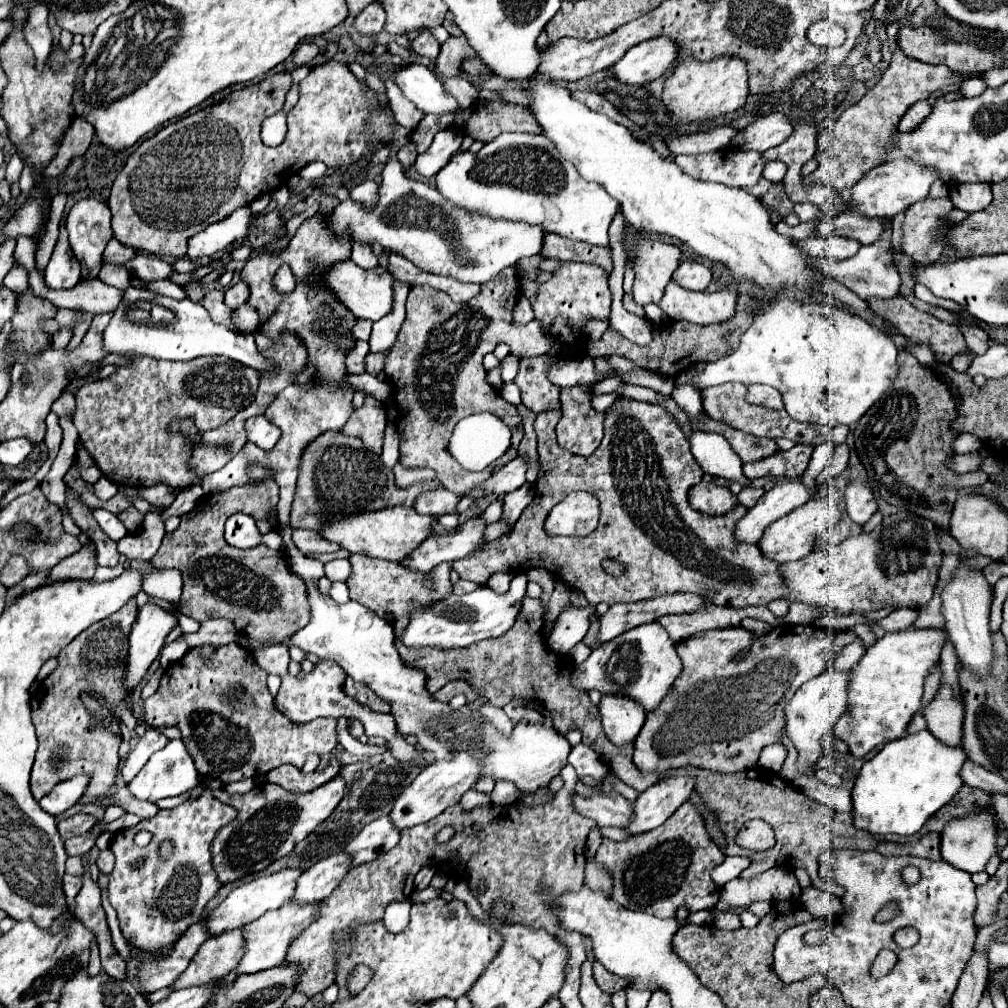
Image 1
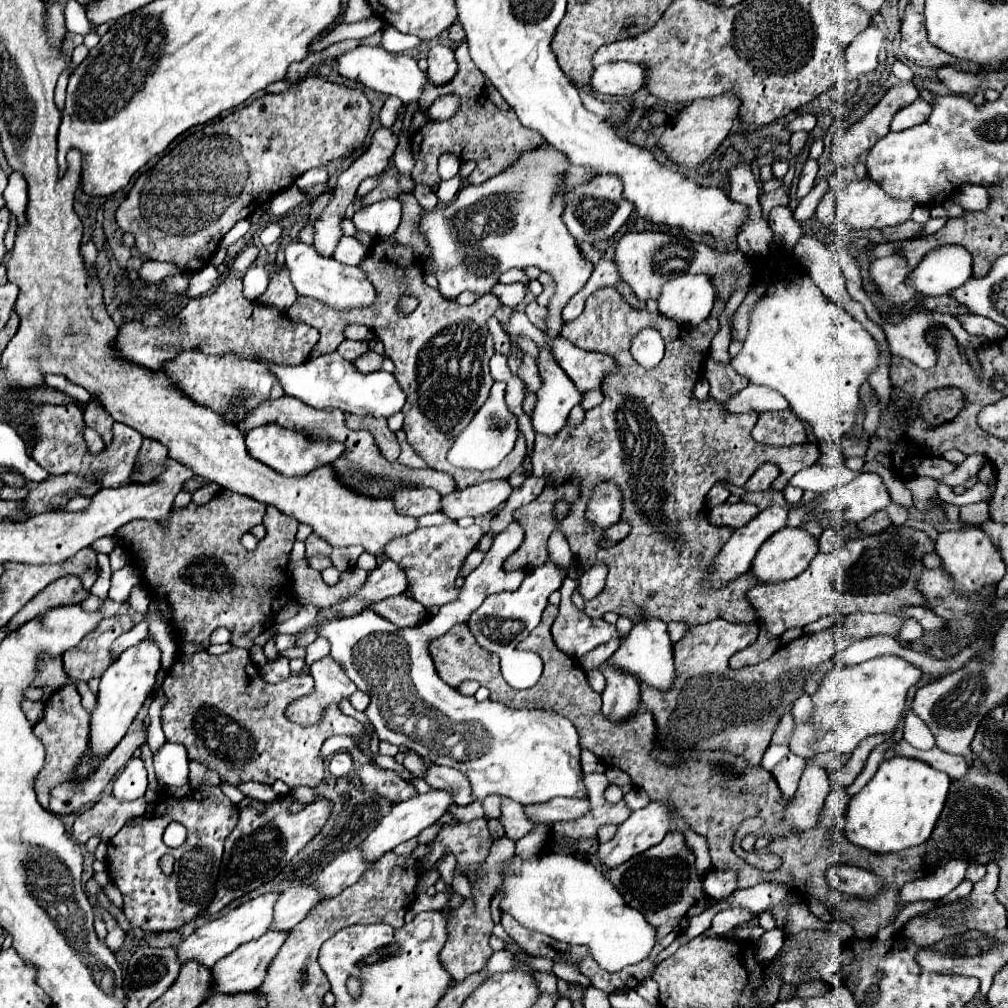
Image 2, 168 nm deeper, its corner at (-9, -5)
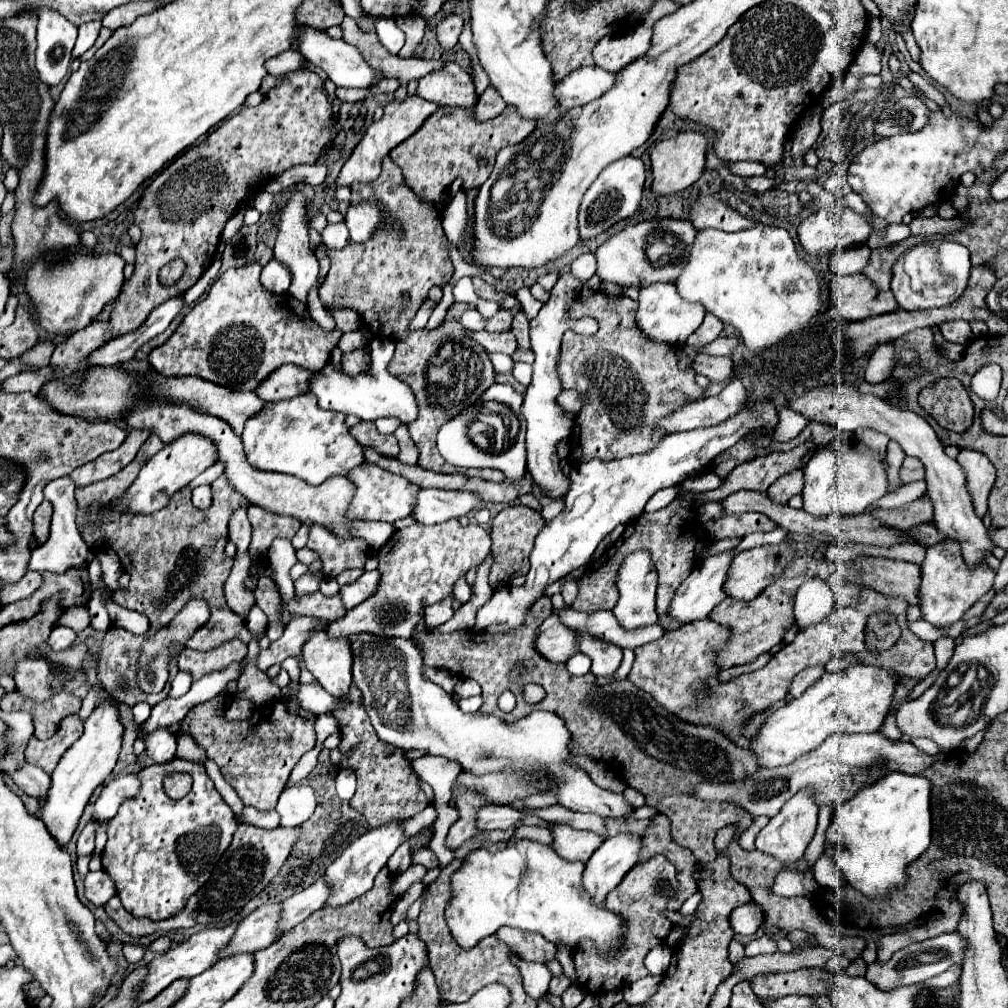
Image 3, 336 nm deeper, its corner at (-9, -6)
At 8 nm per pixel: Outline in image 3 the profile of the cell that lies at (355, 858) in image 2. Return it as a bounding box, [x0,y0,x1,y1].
[281,875,333,931]

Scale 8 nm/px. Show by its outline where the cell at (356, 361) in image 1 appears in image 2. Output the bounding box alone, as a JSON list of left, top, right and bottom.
[337,340,369,362]

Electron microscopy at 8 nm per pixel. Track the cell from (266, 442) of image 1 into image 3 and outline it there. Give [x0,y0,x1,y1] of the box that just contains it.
[241,395,363,485]

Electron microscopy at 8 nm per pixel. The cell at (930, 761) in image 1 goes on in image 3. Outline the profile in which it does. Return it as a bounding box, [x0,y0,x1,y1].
[825,771,931,897]

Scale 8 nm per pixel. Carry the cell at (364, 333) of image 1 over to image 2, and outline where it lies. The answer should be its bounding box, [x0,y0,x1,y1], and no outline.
[345,324,373,340]

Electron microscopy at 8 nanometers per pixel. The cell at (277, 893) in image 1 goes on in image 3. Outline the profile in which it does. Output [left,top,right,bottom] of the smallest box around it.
[141,921,239,1001]

